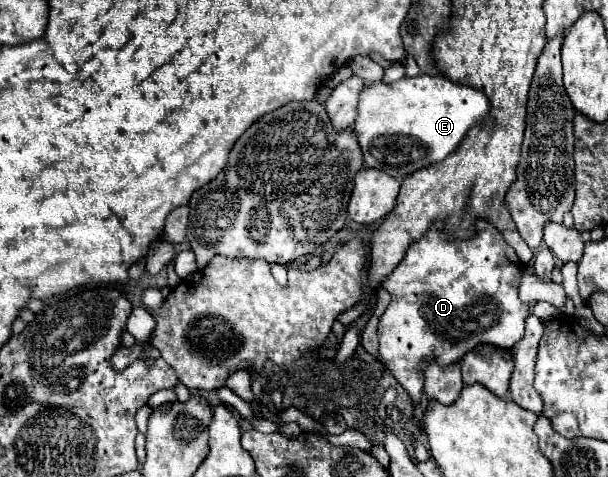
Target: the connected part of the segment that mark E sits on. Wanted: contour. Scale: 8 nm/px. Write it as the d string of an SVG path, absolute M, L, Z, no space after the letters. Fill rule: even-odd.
M419 74L415 78L401 78L393 84L371 84L367 86L359 96L359 108L357 108L357 120L355 120L355 132L363 150L365 166L369 168L381 168L385 174L391 174L397 180L407 178L409 174L415 174L421 168L427 168L431 164L443 162L449 154L453 154L467 132L473 126L483 126L489 118L491 104L487 96L475 88L455 84L445 76L429 76Z

